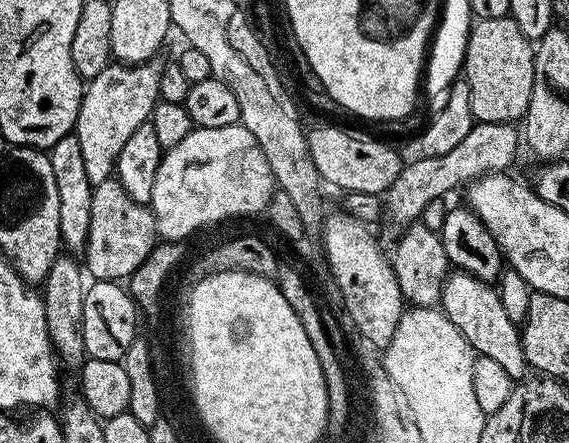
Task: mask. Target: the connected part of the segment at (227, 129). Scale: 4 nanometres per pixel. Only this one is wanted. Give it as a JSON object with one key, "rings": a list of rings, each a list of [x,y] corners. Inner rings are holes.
{"rings":[[[230,124],[229,126],[217,126],[216,128],[196,128],[192,127],[191,133],[188,134],[177,146],[166,149],[163,153],[163,160],[157,166],[157,178],[153,178],[153,194],[149,205],[152,214],[156,220],[156,230],[163,240],[182,240],[186,241],[187,236],[194,234],[198,228],[207,228],[210,224],[215,224],[218,220],[227,220],[230,216],[247,216],[250,212],[262,213],[267,204],[277,191],[276,182],[273,173],[270,172],[269,162],[266,161],[265,154],[261,146],[258,145],[257,139],[249,130],[243,128],[242,124]]]}

